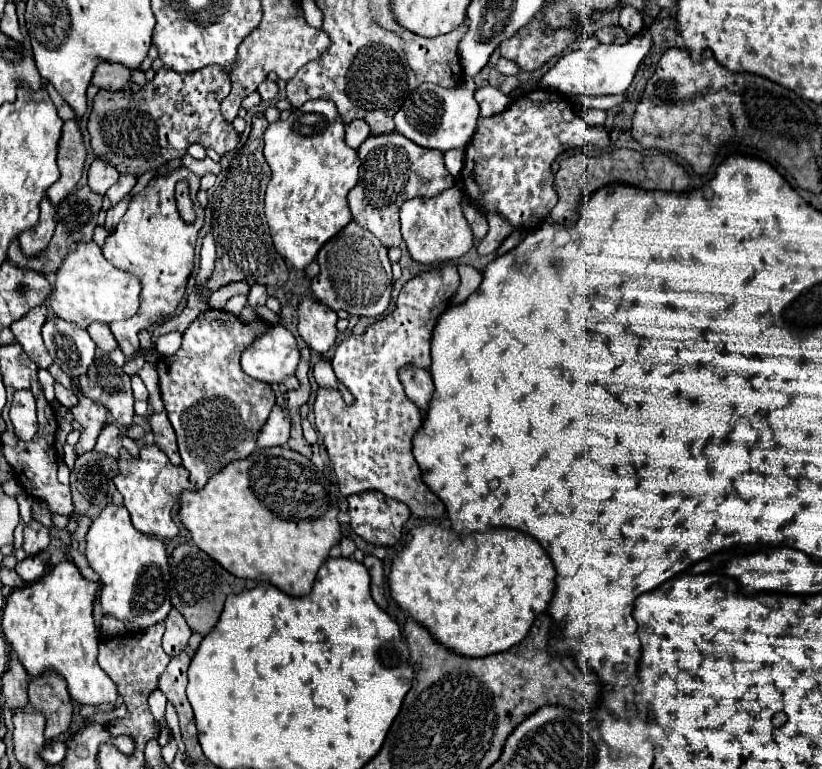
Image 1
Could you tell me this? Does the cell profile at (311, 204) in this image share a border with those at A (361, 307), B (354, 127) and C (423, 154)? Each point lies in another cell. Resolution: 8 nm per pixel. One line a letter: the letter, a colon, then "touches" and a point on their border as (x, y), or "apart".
A: touches (331, 237)
B: touches (346, 141)
C: touches (354, 185)

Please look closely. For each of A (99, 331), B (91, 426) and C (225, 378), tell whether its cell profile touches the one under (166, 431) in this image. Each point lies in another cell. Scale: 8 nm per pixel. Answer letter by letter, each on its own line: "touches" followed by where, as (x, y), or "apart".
A: apart
B: apart
C: touches (175, 435)

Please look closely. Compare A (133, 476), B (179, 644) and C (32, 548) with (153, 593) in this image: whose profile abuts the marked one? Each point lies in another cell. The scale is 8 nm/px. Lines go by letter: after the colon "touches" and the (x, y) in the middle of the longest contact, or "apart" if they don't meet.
A: touches (138, 529)
B: touches (167, 614)
C: apart

